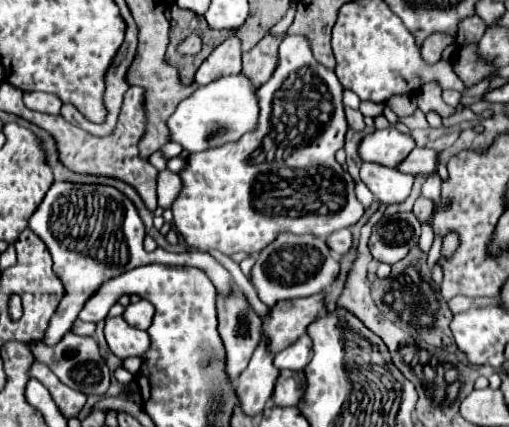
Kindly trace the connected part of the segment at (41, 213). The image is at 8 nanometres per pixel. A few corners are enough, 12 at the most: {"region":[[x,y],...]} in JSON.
{"region":[[54,182],[28,226],[66,294],[46,346],[106,280],[144,264],[232,276],[206,252],[142,246],[136,206],[112,186]]}

